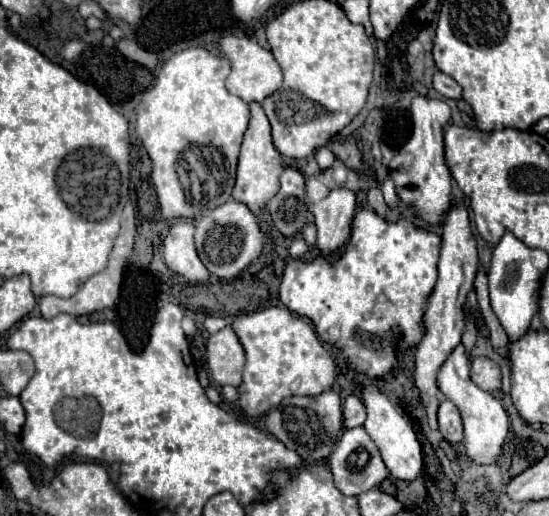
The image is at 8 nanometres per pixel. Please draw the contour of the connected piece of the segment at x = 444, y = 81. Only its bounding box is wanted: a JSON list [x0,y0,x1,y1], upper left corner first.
[432,72,462,100]

